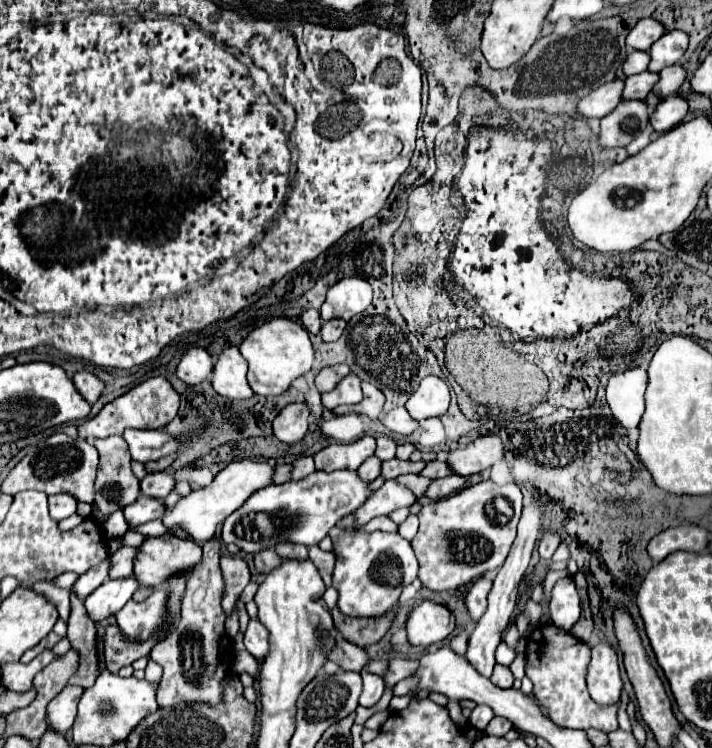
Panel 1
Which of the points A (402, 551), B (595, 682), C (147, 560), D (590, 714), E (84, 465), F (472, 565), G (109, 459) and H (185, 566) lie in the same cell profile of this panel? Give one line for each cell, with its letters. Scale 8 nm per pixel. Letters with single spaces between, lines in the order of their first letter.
A
B
C H
D
E
F
G

